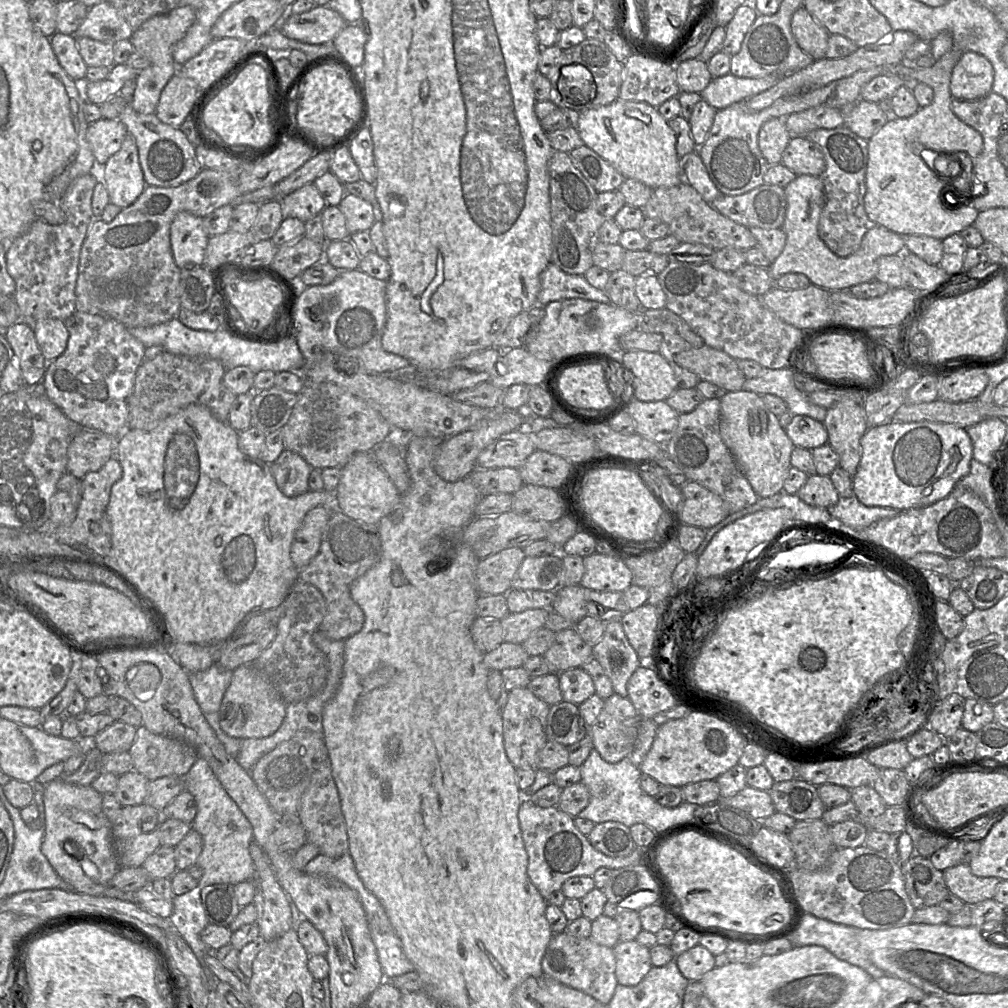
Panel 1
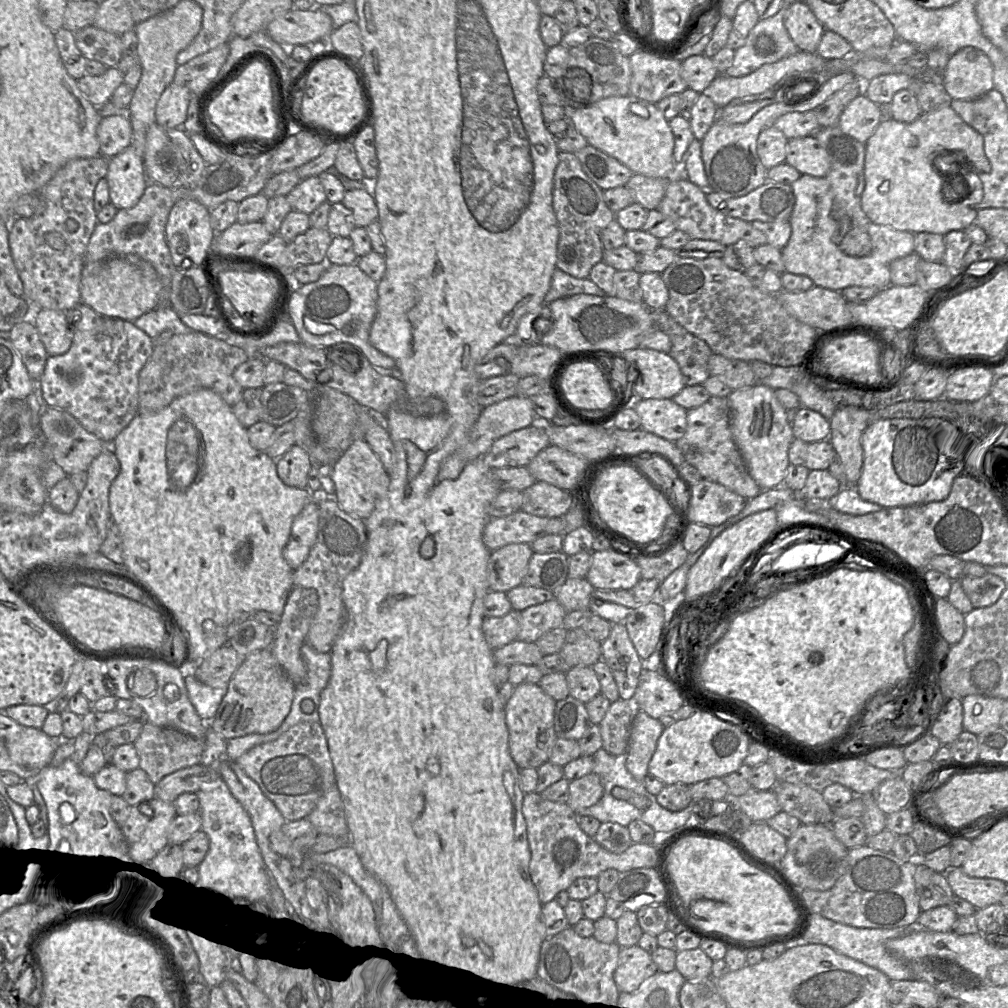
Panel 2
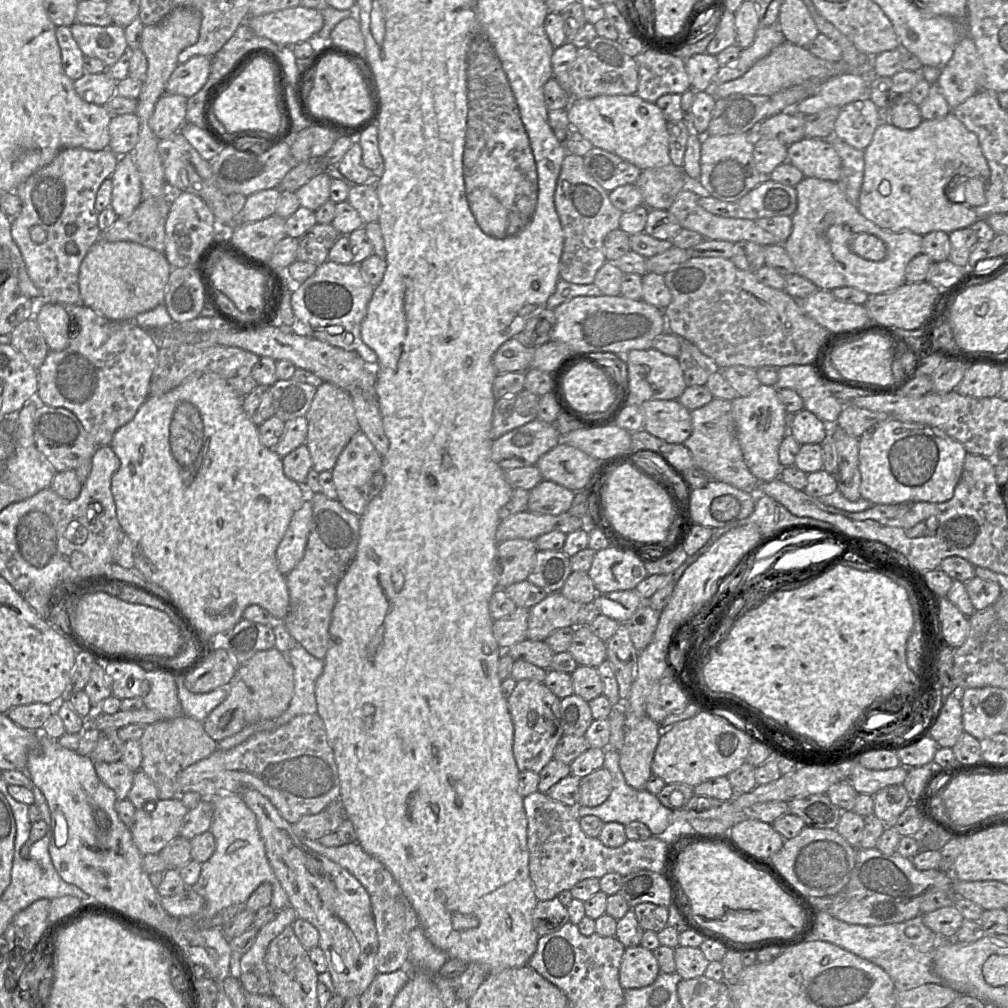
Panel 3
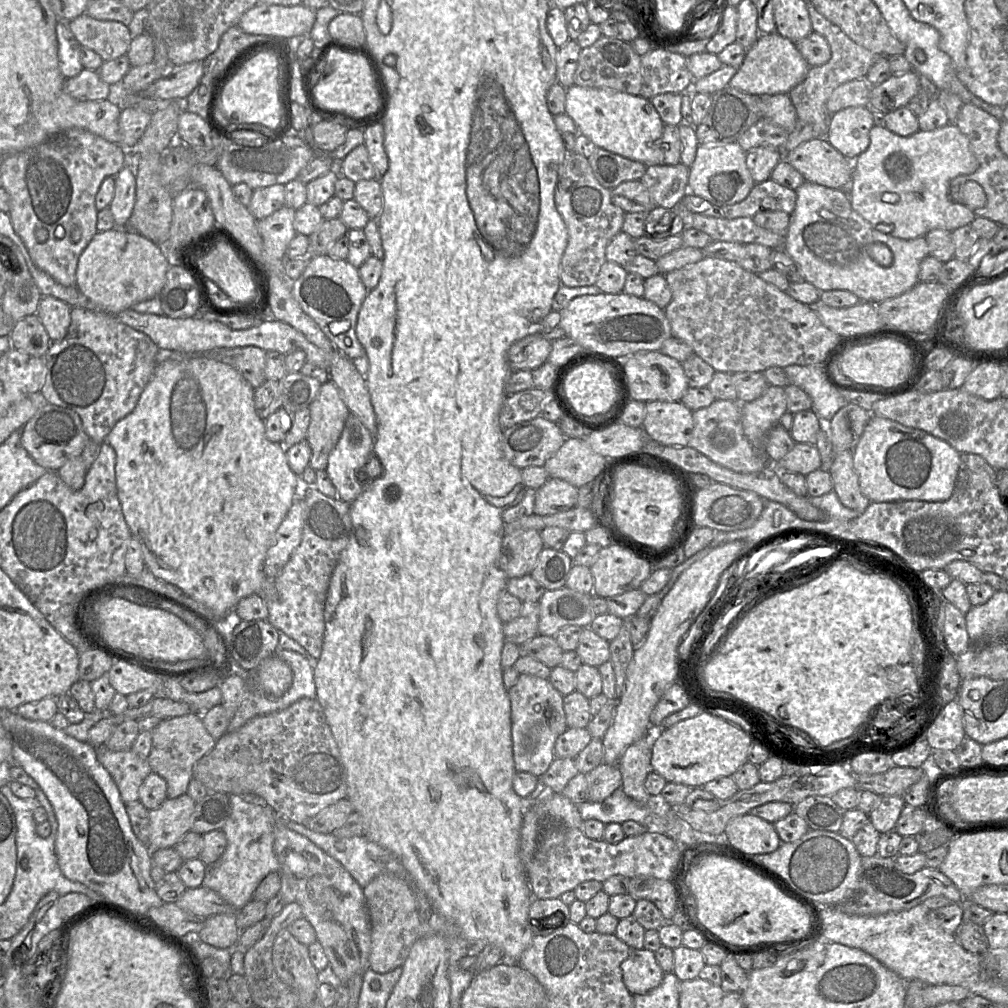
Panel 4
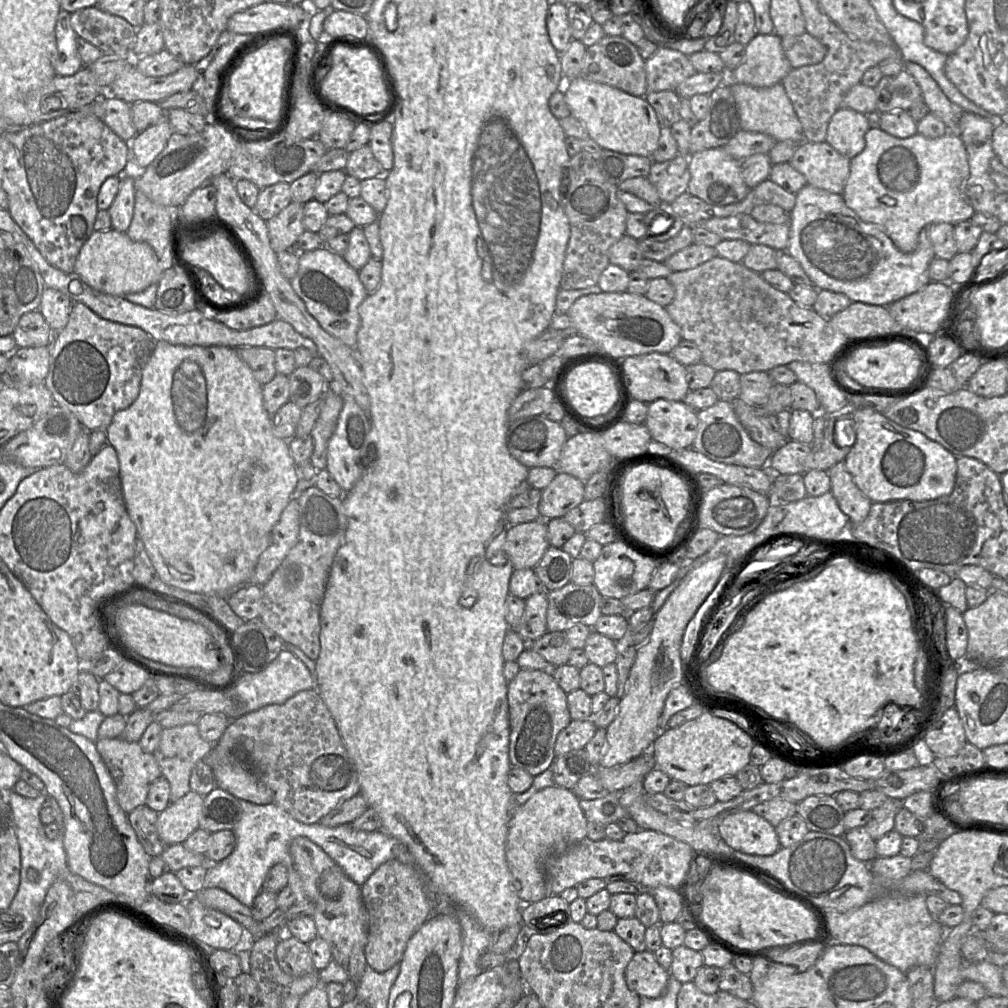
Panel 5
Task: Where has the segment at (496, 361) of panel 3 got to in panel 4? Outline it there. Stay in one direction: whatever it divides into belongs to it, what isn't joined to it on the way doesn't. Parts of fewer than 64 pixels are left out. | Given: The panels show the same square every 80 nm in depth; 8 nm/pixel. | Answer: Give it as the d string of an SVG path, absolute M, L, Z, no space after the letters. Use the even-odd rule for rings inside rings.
M539 333L515 341L507 351L511 369L533 371L538 368L547 361L552 342Z

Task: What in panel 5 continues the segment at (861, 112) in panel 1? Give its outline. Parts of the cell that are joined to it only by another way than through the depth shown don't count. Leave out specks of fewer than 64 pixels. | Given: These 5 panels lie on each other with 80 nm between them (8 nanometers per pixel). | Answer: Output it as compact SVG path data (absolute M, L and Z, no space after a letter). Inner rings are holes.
M839 108L829 122L826 142L851 160L864 150L865 134L869 129L867 115Z

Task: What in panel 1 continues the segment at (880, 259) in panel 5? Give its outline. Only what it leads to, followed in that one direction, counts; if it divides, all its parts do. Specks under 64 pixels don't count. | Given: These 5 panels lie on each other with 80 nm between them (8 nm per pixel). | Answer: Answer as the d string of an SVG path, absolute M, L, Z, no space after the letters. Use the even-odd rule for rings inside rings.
M798 175L784 191L787 210L782 229L786 234L786 243L782 253L768 268L773 280L777 280L783 274L801 273L811 284L828 291L849 290L854 285L876 278L880 257L906 251L903 236L884 226L876 226L864 235L860 247L854 253L840 257L828 248L818 234L818 223L825 203L824 187L820 177Z

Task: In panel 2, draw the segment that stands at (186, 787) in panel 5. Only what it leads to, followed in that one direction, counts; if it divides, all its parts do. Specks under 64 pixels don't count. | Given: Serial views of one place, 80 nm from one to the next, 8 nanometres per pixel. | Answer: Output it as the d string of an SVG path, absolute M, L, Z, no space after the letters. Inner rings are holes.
M145 720L142 731L133 744L139 756L139 767L148 774L153 784L177 770L200 763L206 757L204 738L191 736L176 728L156 726Z

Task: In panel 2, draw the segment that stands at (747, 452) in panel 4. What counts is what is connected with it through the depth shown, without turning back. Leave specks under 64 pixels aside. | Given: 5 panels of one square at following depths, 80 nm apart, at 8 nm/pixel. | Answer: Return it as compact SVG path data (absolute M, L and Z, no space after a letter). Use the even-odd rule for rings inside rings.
M711 396L699 407L687 410L686 431L675 444L685 461L695 467L703 479L717 482L745 499L752 499L761 492L733 440L727 398Z

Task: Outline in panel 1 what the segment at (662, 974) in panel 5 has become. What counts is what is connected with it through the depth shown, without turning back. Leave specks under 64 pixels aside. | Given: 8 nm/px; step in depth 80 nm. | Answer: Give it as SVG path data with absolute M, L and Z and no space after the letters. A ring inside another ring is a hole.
M636 940L619 941L613 947L618 984L636 986L653 967L649 949Z

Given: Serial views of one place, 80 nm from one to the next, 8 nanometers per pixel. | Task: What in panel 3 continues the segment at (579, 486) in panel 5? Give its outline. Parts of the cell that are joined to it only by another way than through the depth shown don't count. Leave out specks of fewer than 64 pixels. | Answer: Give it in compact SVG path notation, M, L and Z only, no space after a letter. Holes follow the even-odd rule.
M543 479L529 491L528 510L533 513L558 515L569 510L574 495L572 490Z

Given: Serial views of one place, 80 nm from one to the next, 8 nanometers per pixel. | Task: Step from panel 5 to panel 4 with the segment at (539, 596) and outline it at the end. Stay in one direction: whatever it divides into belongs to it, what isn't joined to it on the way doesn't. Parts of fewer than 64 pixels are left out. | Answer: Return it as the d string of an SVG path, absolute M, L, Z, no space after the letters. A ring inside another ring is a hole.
M524 601L520 614L503 624L505 641L521 645L538 635L539 601Z

